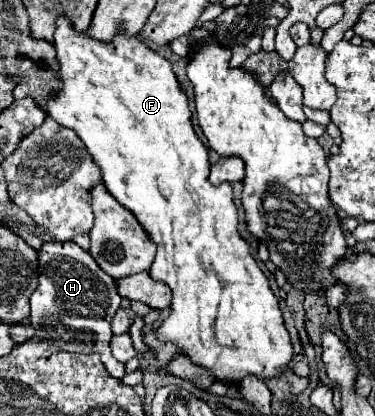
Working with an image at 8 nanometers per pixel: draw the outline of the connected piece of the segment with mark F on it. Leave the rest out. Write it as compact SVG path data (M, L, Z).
M66 17L56 21L54 47L64 87L48 99L46 113L62 127L76 131L100 167L108 193L140 221L156 245L150 277L162 281L172 291L170 315L156 329L158 341L174 343L178 353L184 353L194 365L208 369L214 381L232 387L240 387L246 375L254 375L260 381L278 377L294 357L278 299L250 255L250 245L238 233L232 185L214 187L208 181L208 149L192 129L188 97L172 73L170 61L148 49L146 43L140 43L138 37L116 35L112 43L90 39L84 31L76 33Z

